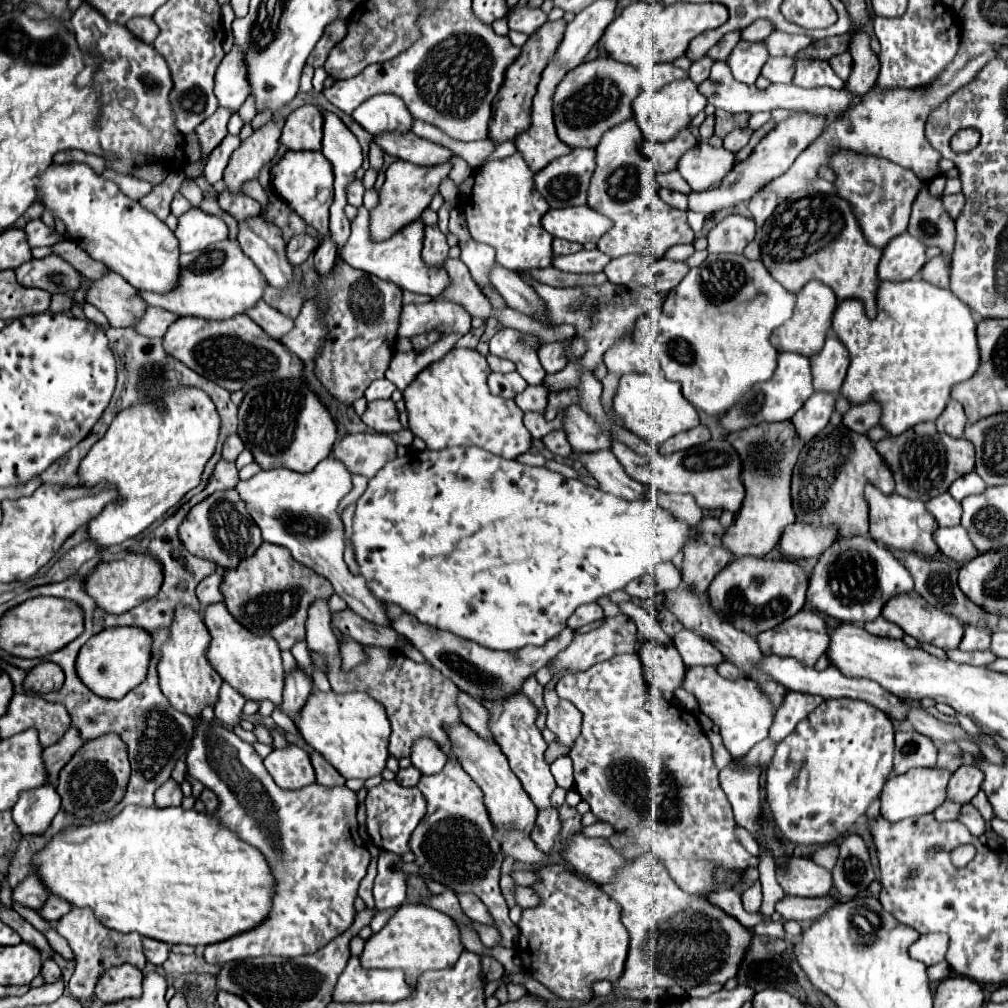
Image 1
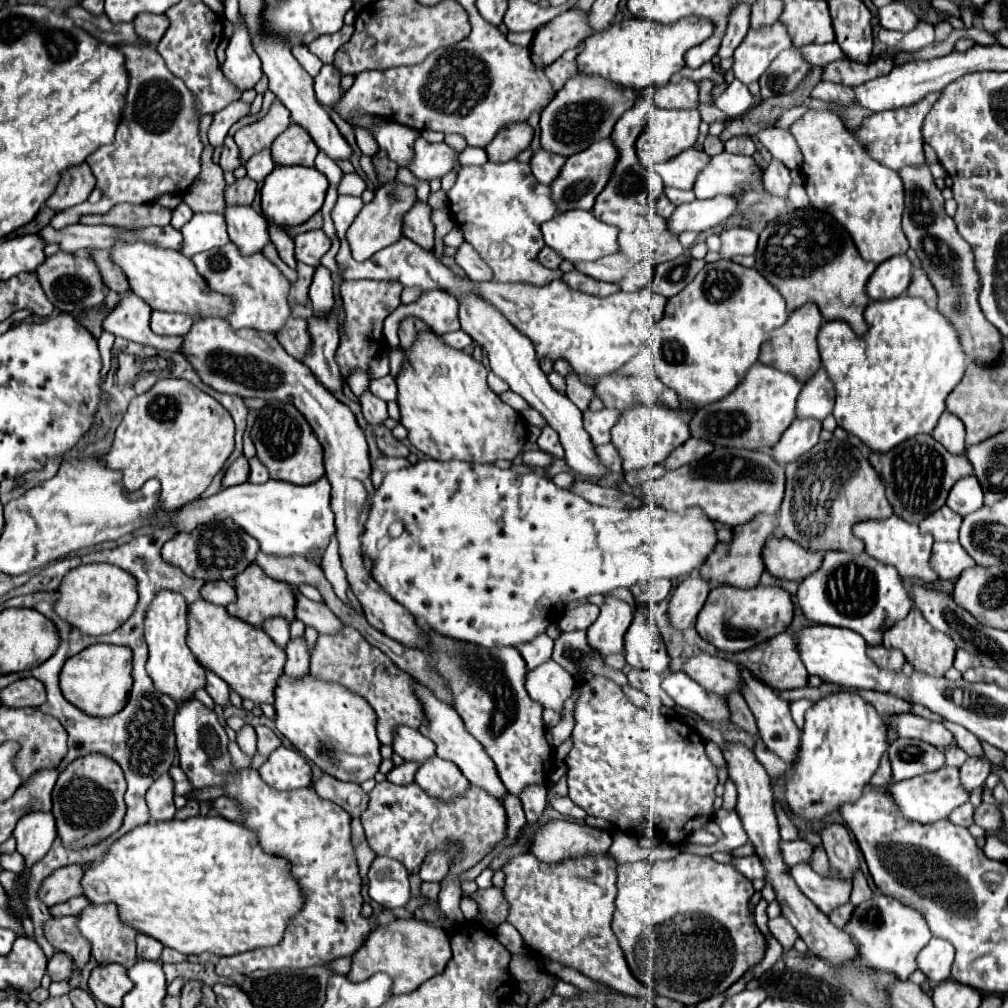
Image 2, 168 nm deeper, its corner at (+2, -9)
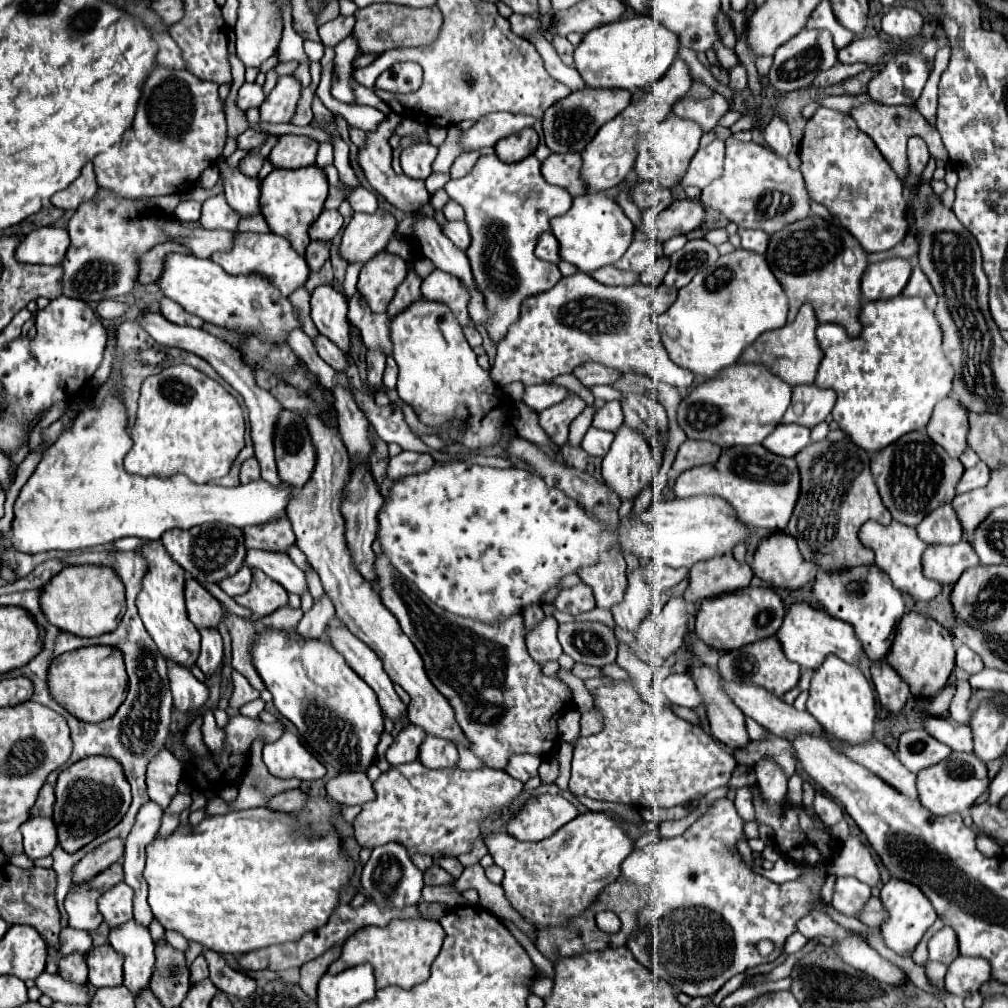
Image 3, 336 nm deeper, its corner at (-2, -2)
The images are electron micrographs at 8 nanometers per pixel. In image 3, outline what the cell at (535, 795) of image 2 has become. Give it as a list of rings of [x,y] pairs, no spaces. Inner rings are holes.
[[[513,757],[513,761],[509,761],[509,765],[505,767],[505,771],[513,777],[513,779],[519,779],[519,781],[527,781],[531,777],[537,777],[537,769],[541,765],[541,759],[539,757]]]

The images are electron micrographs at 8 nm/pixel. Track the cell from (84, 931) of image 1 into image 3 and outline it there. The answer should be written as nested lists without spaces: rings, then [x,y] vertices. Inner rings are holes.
[[[123,881],[99,897],[99,911],[109,929],[117,929],[133,919],[133,889]]]

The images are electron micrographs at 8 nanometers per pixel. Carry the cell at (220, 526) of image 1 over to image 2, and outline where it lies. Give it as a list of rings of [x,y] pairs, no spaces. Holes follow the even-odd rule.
[[[233,520],[203,524],[195,528],[191,534],[177,534],[167,540],[161,548],[161,556],[167,564],[181,568],[187,576],[199,578],[203,582],[215,580],[233,580],[245,566],[253,564],[255,554],[259,550],[257,540],[253,540],[245,530],[233,524]]]

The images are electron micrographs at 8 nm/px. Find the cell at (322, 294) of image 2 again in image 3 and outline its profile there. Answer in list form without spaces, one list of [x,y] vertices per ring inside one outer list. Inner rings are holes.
[[[331,285],[315,287],[311,295],[311,319],[321,335],[329,337],[339,349],[347,351],[349,345],[349,321],[347,299]]]

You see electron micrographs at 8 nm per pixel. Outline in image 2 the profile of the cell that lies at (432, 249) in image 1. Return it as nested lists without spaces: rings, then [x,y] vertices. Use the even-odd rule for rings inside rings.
[[[417,200],[413,210],[403,216],[403,236],[417,242],[425,250],[433,250],[433,222],[431,222],[429,204]]]

